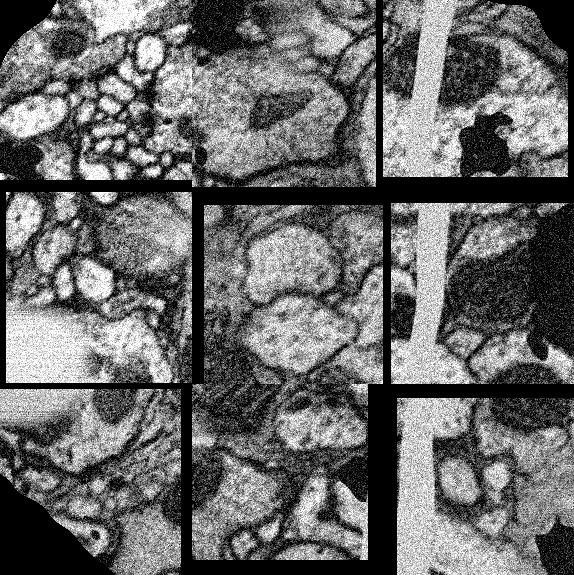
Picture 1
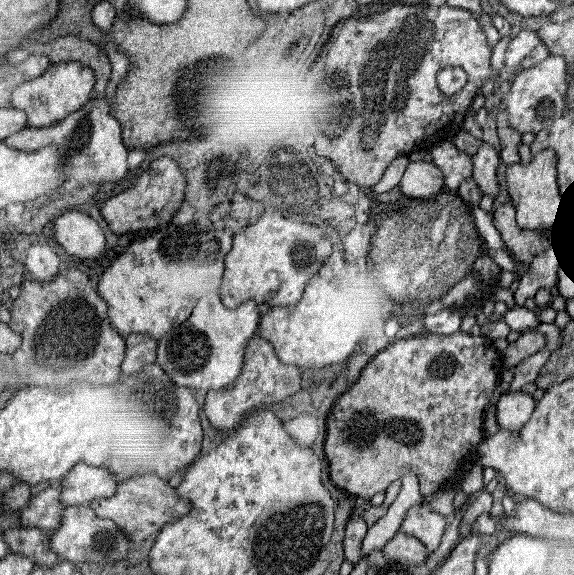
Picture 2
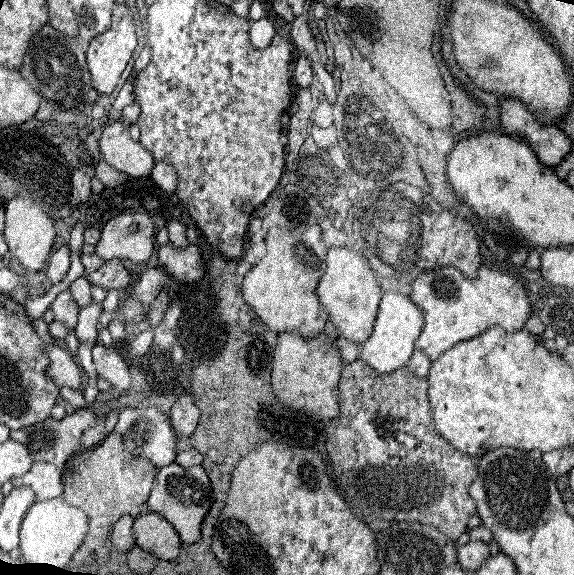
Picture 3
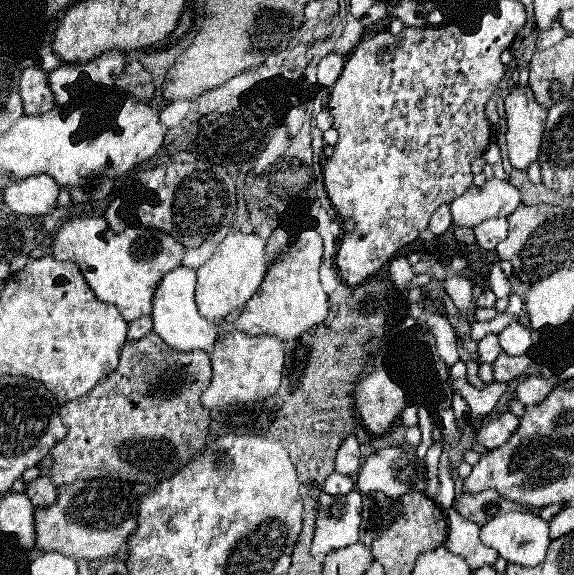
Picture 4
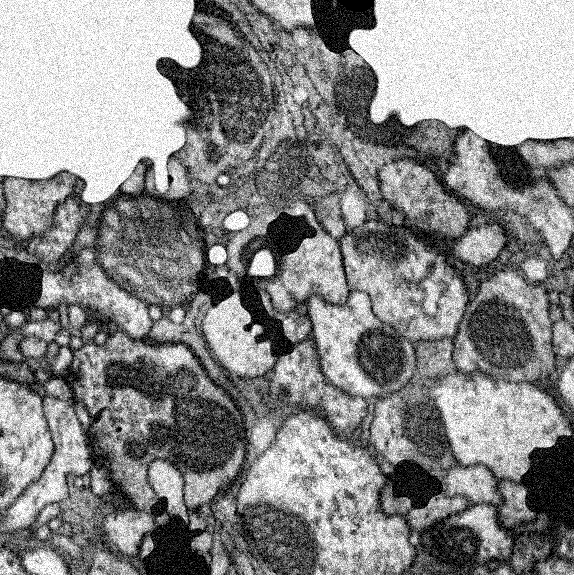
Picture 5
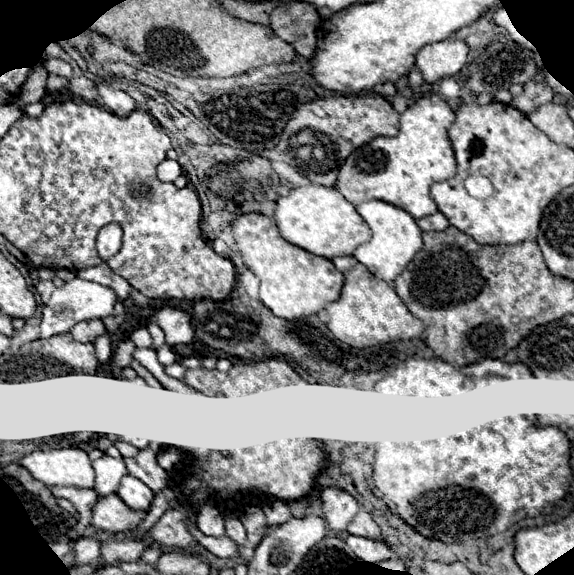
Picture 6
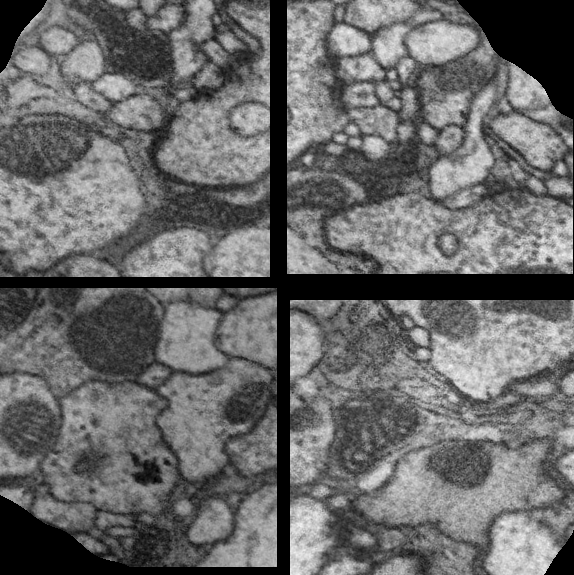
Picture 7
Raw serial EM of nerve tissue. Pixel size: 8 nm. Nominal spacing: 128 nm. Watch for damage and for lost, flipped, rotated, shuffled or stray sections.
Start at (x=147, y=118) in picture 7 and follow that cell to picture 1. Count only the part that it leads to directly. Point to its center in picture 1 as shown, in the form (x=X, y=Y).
(x=352, y=62)

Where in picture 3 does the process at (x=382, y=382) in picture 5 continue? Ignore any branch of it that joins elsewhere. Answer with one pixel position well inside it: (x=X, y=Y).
(x=399, y=322)

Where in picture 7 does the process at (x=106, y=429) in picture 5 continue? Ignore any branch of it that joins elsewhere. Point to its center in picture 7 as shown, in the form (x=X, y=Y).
(x=198, y=147)

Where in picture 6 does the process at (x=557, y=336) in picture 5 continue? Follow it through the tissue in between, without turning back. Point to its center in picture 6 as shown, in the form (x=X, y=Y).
(x=554, y=121)

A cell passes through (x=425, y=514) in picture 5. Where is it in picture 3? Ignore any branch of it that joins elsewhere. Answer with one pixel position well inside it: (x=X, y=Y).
(x=416, y=562)

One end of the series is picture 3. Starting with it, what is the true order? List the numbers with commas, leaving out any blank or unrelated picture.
3, 4, 6, 7, 1, 2, 5

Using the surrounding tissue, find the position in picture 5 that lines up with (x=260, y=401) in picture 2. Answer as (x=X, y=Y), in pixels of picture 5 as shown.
(x=313, y=401)

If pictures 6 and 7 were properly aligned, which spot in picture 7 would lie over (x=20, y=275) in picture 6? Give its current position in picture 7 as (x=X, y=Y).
(x=528, y=167)

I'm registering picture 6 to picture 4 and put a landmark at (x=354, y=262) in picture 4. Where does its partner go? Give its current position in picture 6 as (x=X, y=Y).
(x=216, y=276)

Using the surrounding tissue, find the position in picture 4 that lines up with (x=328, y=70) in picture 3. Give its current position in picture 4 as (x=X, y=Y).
(x=308, y=67)

